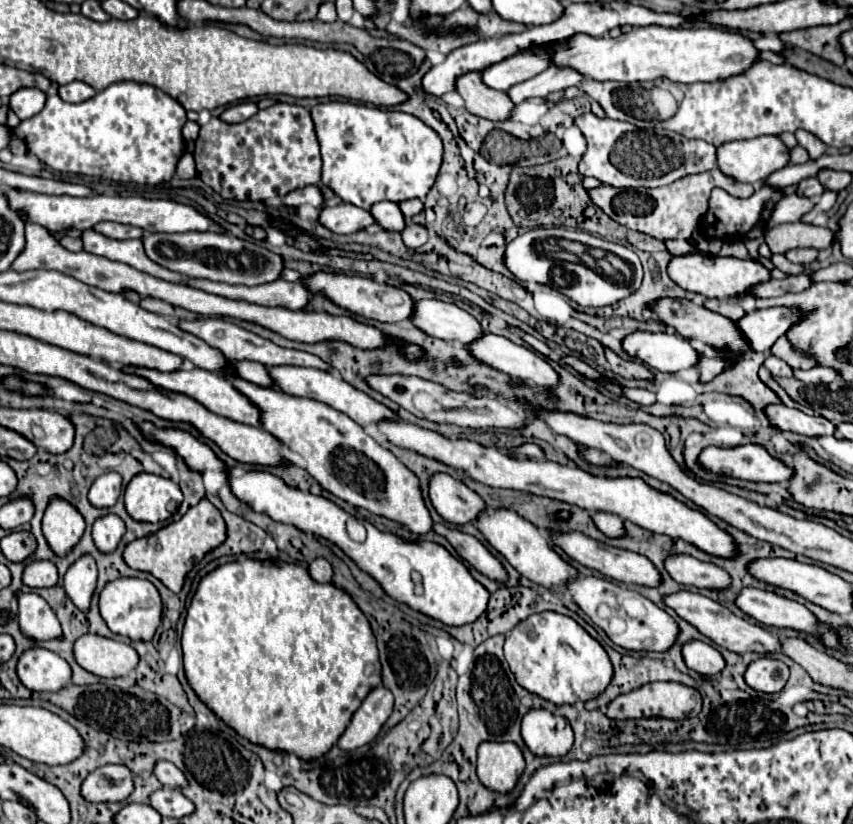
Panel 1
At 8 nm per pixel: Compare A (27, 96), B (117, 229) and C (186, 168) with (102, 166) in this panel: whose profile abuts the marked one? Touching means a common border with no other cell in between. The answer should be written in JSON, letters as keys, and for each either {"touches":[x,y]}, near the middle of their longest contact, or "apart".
{"A":{"touches":[37,112]},"B":"apart","C":{"touches":[177,162]}}

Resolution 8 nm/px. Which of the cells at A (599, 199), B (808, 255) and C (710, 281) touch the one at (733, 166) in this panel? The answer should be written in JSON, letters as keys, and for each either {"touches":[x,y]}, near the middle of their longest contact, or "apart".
{"A":{"touches":[735,178]},"B":"apart","C":"apart"}

